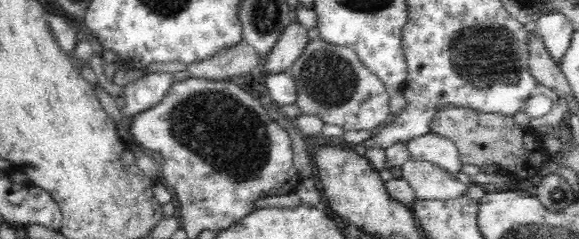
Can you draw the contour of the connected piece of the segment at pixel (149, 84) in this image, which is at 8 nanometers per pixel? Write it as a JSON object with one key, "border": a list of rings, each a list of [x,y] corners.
{"border":[[[146,72],[136,81],[129,83],[123,91],[125,119],[131,120],[136,115],[144,113],[145,110],[151,109],[159,101],[162,101],[174,82],[173,73]]]}

